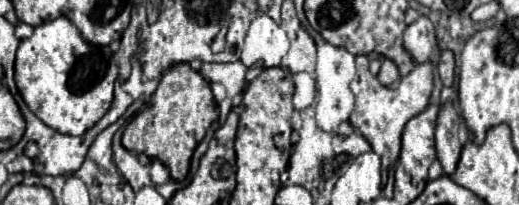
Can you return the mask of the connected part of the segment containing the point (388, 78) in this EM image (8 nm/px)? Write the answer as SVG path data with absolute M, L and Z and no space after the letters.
M385 60L385 62L381 64L381 72L377 74L377 78L379 78L379 82L381 82L383 86L393 86L393 84L399 80L397 66L395 66L391 60Z

